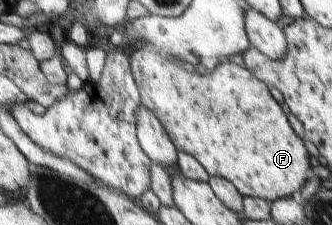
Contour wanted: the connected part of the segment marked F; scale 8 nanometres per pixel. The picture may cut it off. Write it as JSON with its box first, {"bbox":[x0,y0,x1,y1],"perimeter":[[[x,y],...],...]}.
{"bbox":[130,45,309,203],"perimeter":[[[150,45],[133,49],[130,62],[142,103],[157,115],[177,149],[200,161],[209,172],[209,177],[226,179],[242,196],[261,198],[269,203],[279,198],[289,198],[301,189],[309,171],[307,149],[287,123],[281,107],[269,95],[267,85],[247,68],[223,60],[209,73],[209,77],[199,77],[199,74],[189,73],[184,63],[176,63],[175,59]]]}

